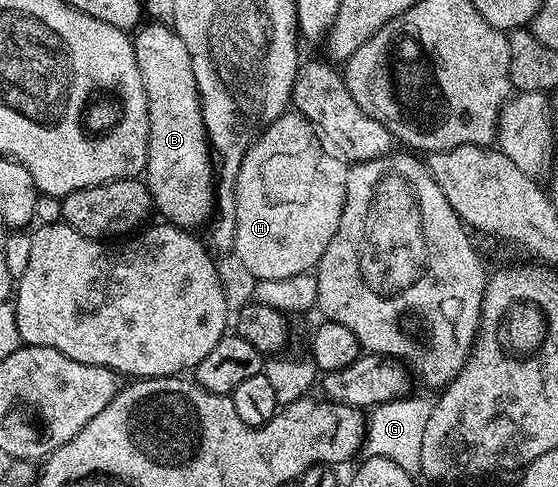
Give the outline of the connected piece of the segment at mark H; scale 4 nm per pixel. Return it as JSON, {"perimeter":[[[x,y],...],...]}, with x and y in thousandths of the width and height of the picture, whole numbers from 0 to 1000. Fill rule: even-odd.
{"perimeter":[[[532,230],[505,234],[448,300],[432,331],[419,382],[423,487],[416,517],[455,573],[507,573],[554,561],[570,542],[608,466],[624,349],[622,335],[582,300],[563,259]]]}

